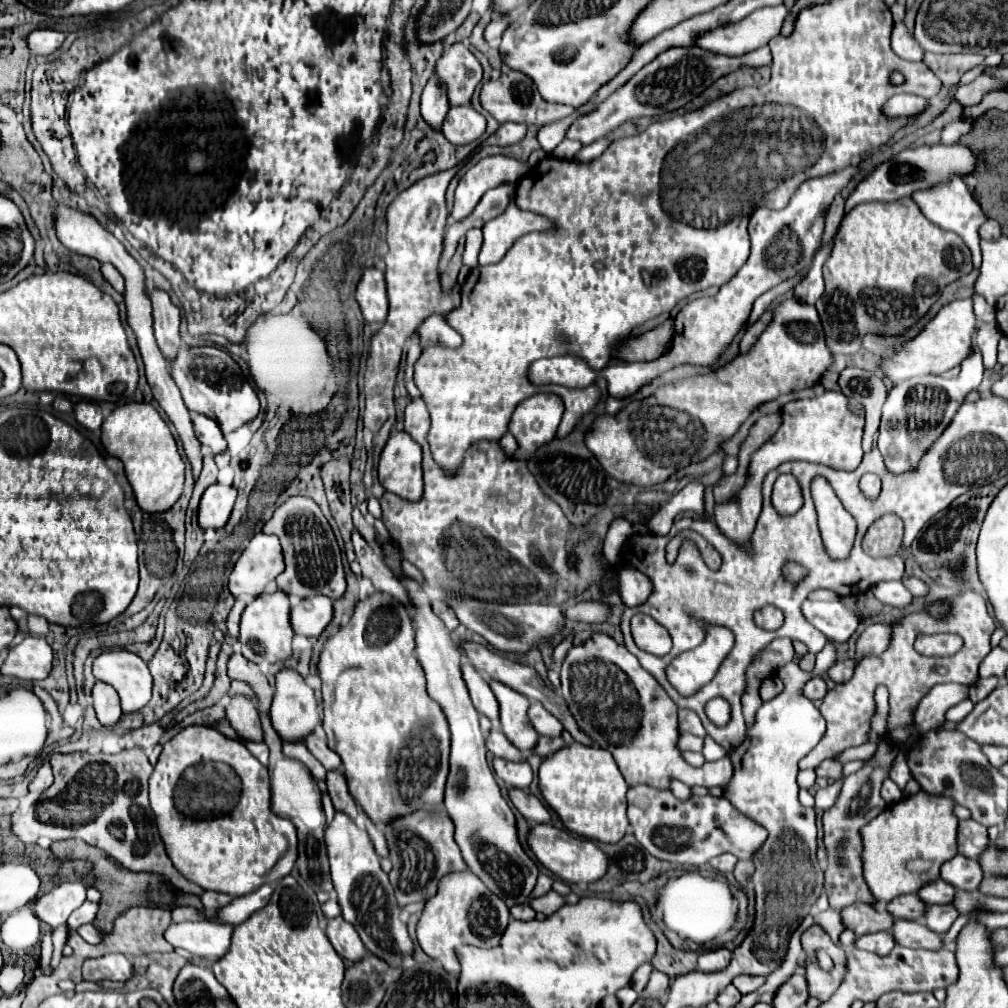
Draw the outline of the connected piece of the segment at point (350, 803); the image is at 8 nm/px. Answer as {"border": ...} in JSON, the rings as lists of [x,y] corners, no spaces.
{"border":[[[330,770],[330,772],[326,774],[326,784],[328,784],[328,794],[330,794],[332,802],[334,802],[334,808],[336,808],[336,810],[340,808],[342,812],[350,814],[352,820],[356,820],[356,816],[358,816],[358,806],[356,806],[352,794],[348,792],[346,778],[344,778],[342,770]]]}

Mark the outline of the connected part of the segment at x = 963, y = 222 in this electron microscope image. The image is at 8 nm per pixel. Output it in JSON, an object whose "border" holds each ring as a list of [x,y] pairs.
{"border":[[[954,180],[952,184],[948,186],[938,186],[938,188],[932,188],[932,190],[922,190],[922,192],[916,192],[914,196],[914,202],[920,206],[920,210],[924,212],[924,216],[934,222],[936,226],[944,228],[944,230],[950,230],[954,234],[958,234],[966,246],[970,248],[972,252],[972,260],[974,260],[974,268],[980,268],[980,262],[982,262],[982,254],[980,254],[980,236],[978,236],[978,230],[982,226],[982,222],[986,222],[986,214],[980,206],[980,202],[972,196],[972,192],[968,190],[968,186],[964,184],[964,180]]]}

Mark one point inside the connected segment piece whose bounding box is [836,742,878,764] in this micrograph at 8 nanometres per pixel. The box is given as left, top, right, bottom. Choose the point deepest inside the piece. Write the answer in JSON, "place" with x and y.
{"place":[866,750]}

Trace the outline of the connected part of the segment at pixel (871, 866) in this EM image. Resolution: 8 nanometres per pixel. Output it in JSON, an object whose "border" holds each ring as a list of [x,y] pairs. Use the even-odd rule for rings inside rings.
{"border":[[[924,790],[890,804],[862,830],[864,840],[864,880],[878,904],[888,904],[902,894],[914,894],[922,886],[940,878],[940,866],[958,854],[958,818],[952,798],[928,794]],[[916,860],[926,860],[926,866],[912,866]]]}

